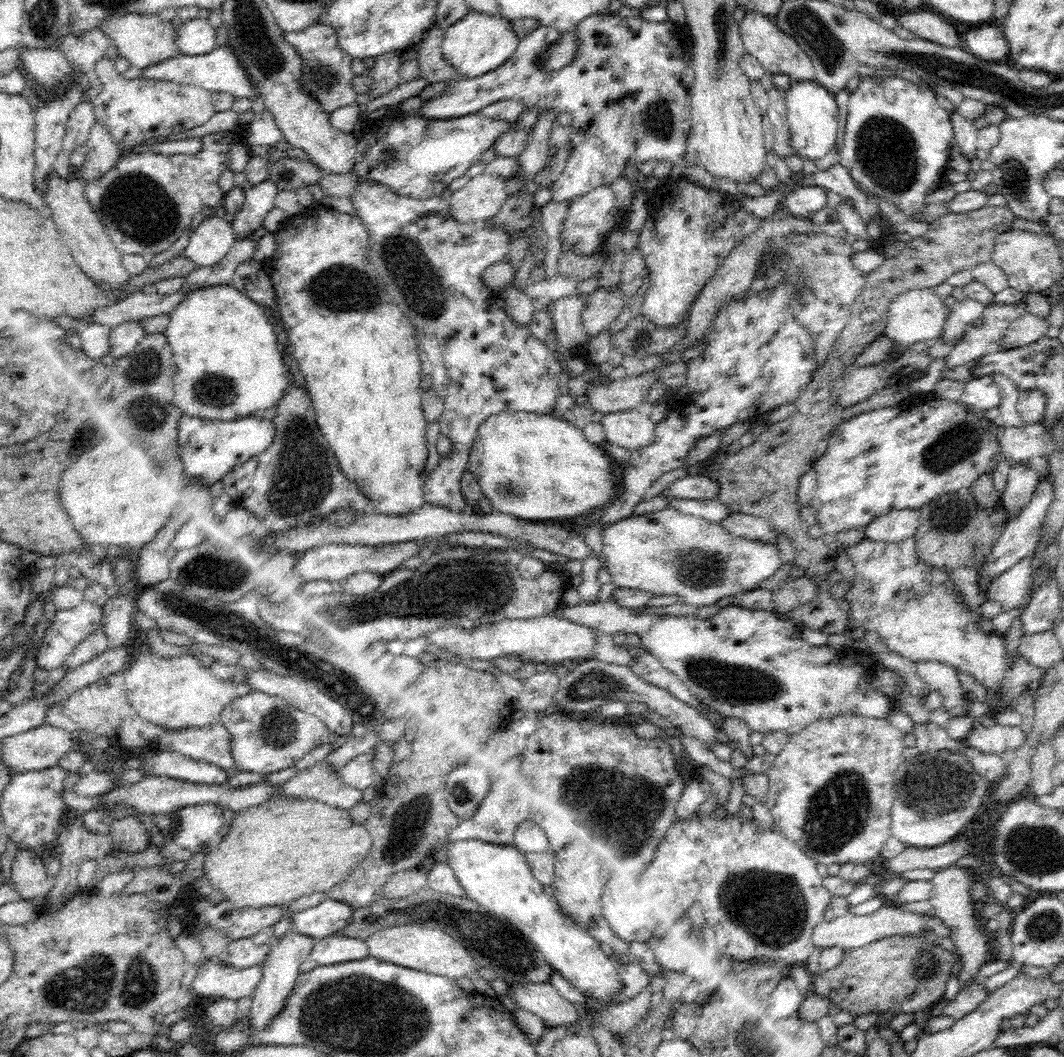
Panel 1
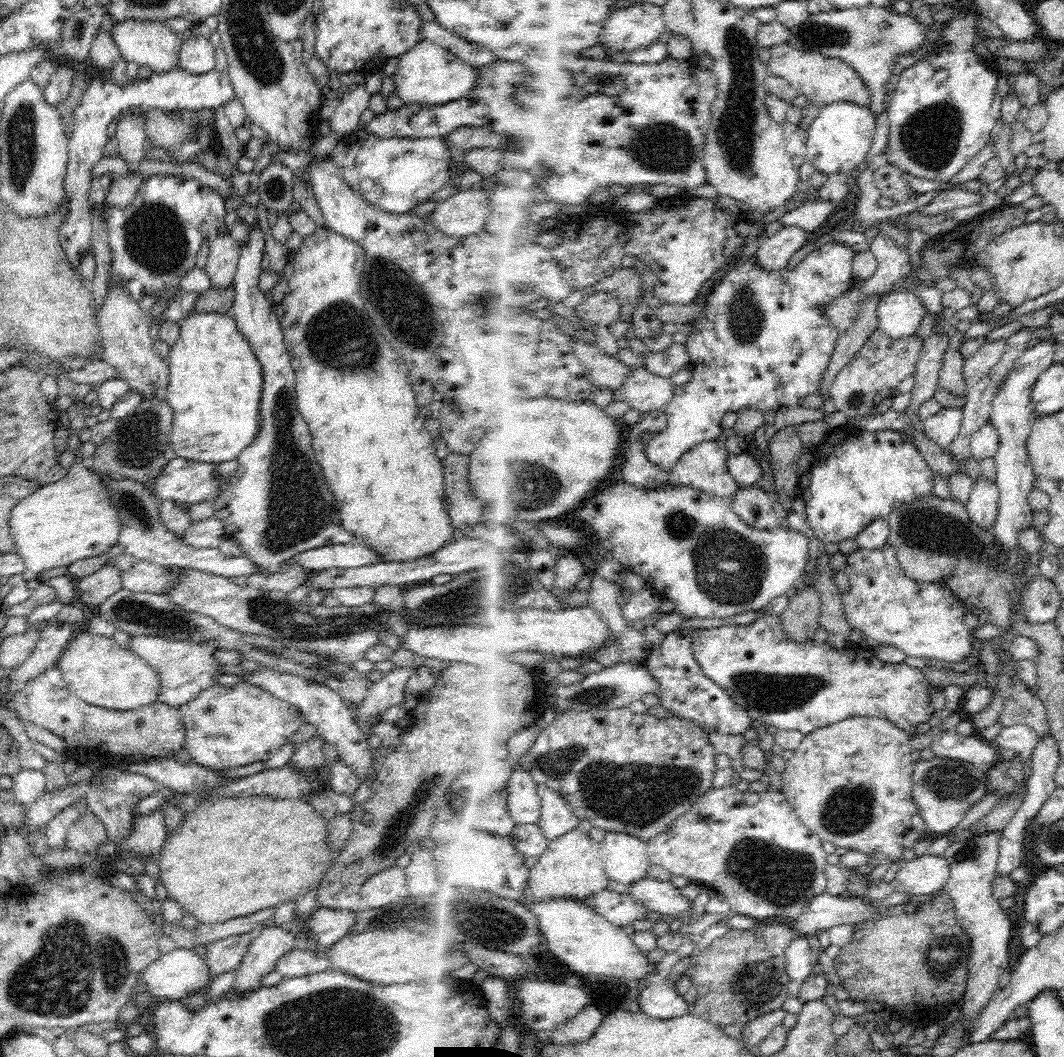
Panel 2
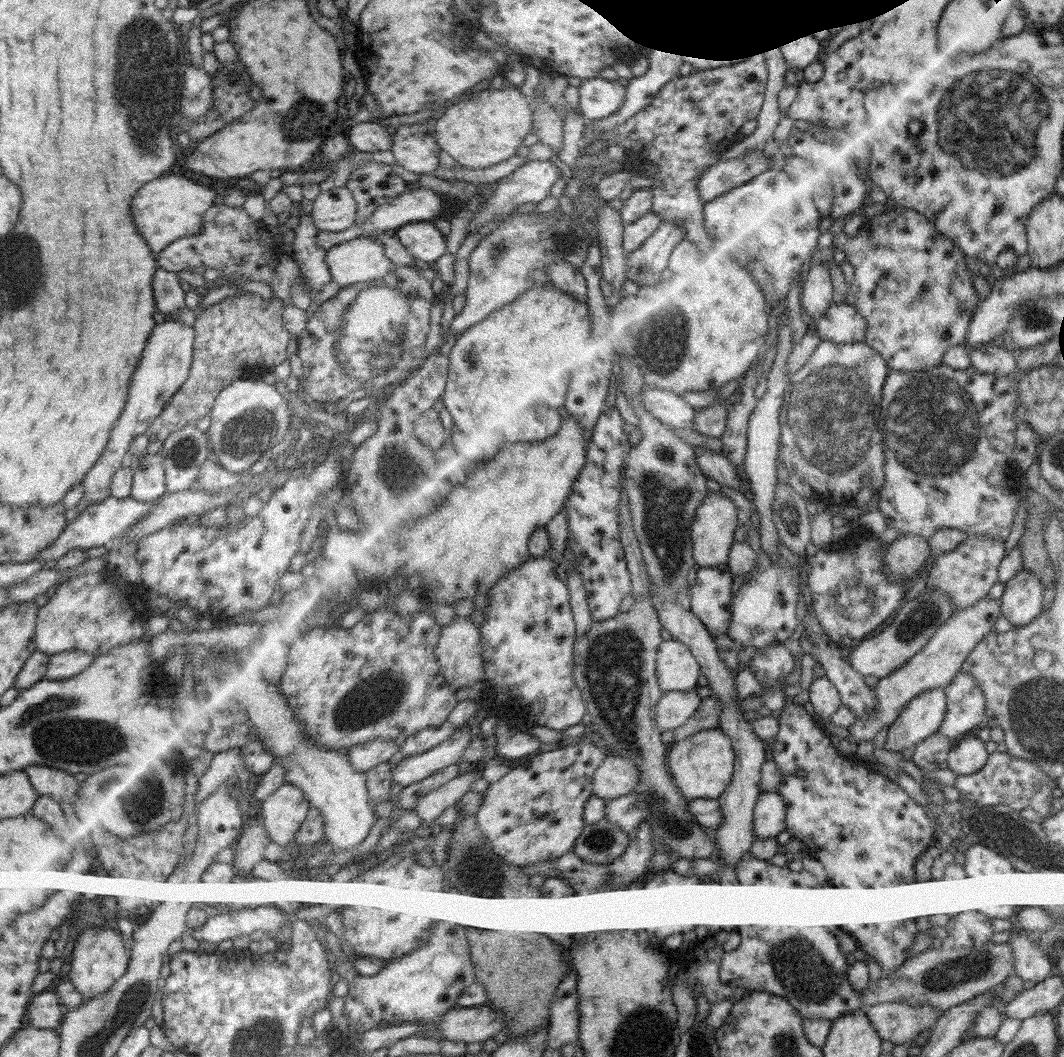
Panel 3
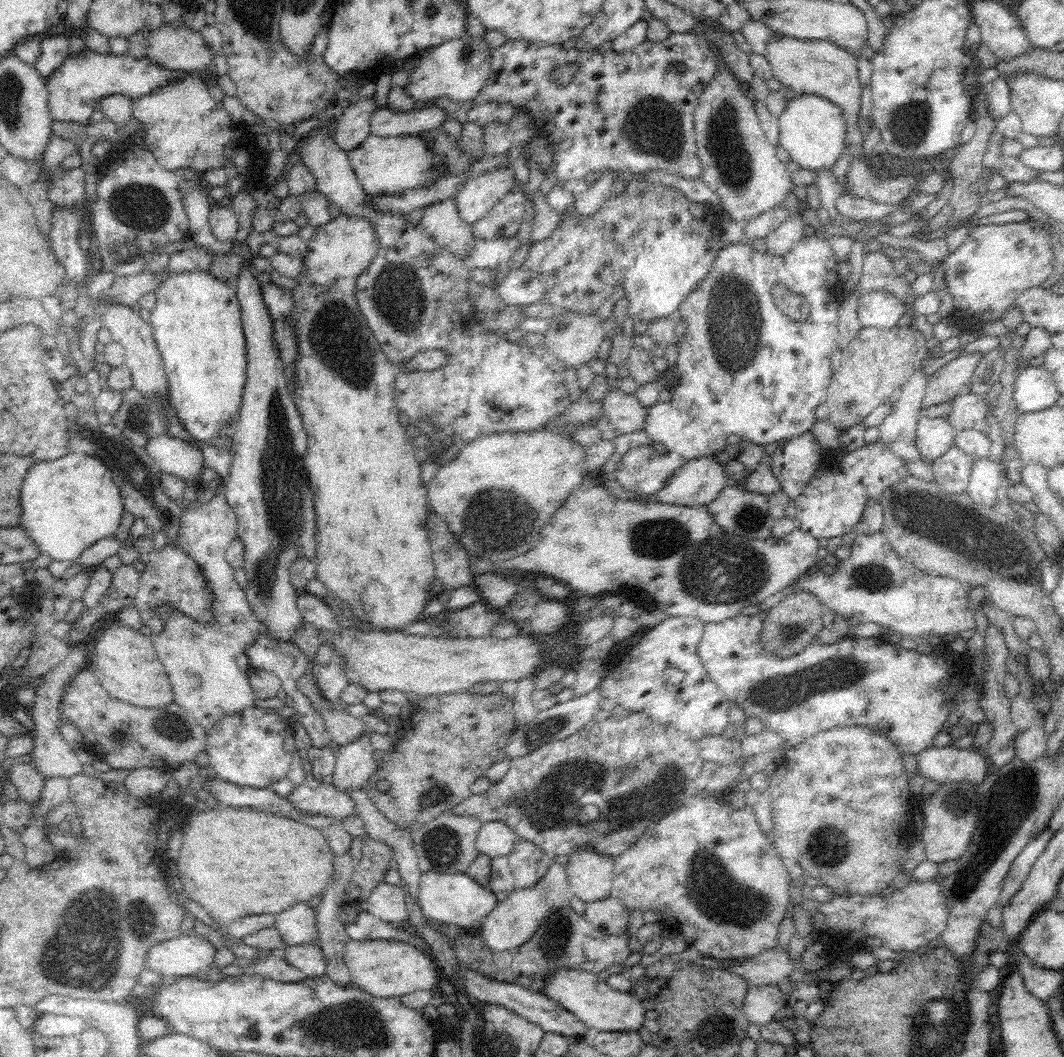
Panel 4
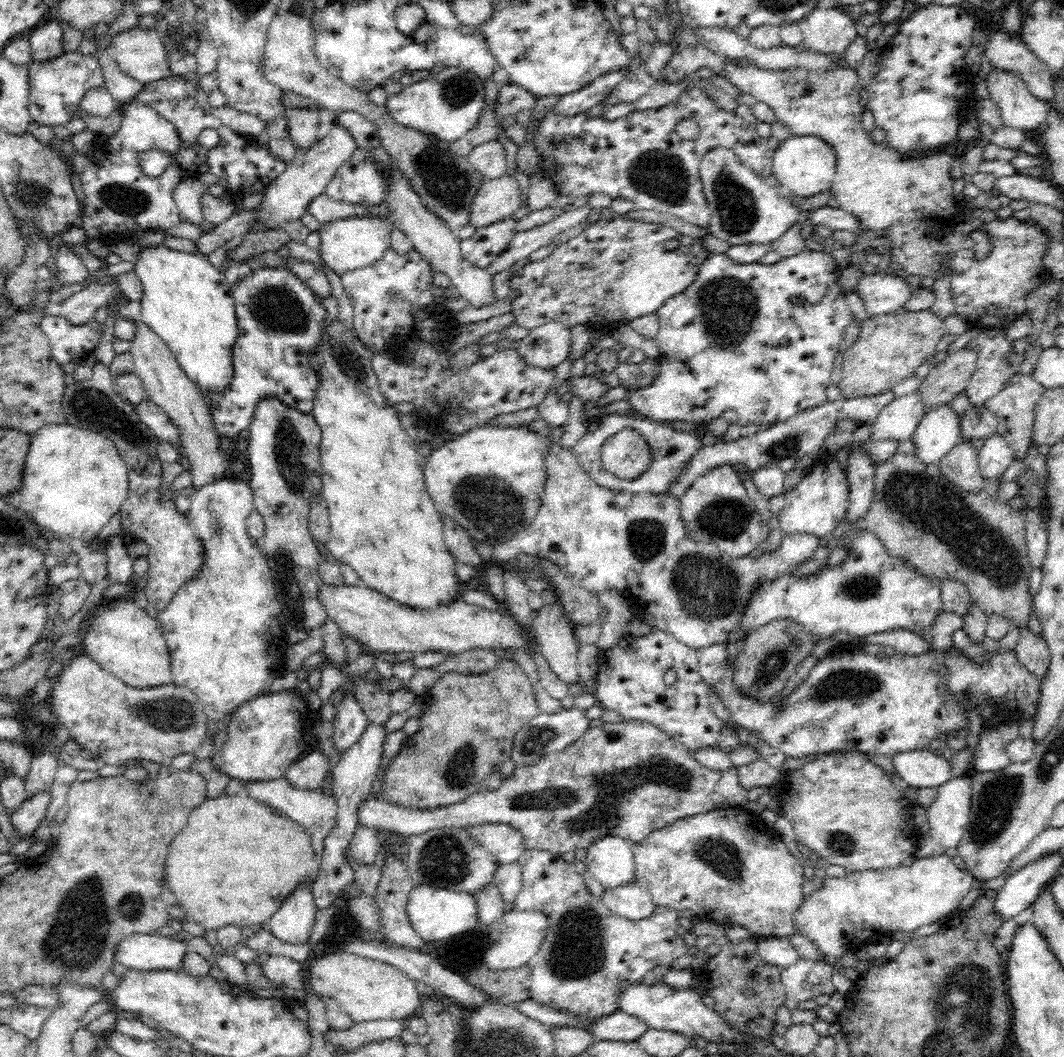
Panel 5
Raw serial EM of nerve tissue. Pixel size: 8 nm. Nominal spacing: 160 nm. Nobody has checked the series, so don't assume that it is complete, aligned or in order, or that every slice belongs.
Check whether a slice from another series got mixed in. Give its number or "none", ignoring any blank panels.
3

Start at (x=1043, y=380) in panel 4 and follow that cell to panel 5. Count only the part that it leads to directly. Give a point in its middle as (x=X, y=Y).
(x=1057, y=367)

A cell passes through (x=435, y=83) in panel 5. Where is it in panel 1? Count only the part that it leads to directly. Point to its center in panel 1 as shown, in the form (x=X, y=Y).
(x=481, y=45)

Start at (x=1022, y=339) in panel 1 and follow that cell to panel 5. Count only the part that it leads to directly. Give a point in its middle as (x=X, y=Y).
(x=952, y=374)

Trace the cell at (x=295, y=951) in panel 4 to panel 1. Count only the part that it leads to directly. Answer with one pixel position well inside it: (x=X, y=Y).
(x=333, y=950)

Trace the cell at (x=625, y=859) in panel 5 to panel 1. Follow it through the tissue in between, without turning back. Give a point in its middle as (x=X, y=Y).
(x=625, y=905)

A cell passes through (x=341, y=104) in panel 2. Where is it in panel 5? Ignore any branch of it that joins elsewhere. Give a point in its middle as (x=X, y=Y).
(x=307, y=176)

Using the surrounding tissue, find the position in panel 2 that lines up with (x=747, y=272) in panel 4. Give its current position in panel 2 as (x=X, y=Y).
(x=759, y=269)

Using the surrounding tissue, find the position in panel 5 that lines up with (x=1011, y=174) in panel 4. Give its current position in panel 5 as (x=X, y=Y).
(x=1013, y=178)

